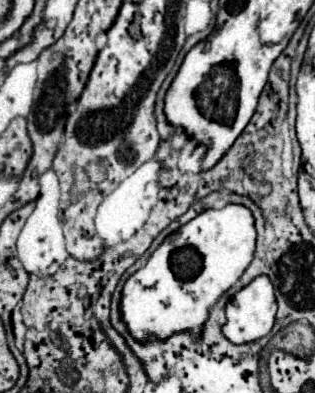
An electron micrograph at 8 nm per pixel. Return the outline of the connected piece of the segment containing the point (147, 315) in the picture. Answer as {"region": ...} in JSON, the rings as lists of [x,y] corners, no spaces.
{"region":[[[227,204],[221,210],[209,208],[181,226],[177,232],[169,234],[151,254],[147,264],[129,276],[123,286],[121,312],[123,320],[129,326],[129,332],[143,342],[143,338],[167,338],[175,332],[191,330],[199,334],[203,328],[211,306],[241,278],[245,268],[251,264],[255,254],[255,218],[251,210],[243,204]]]}

